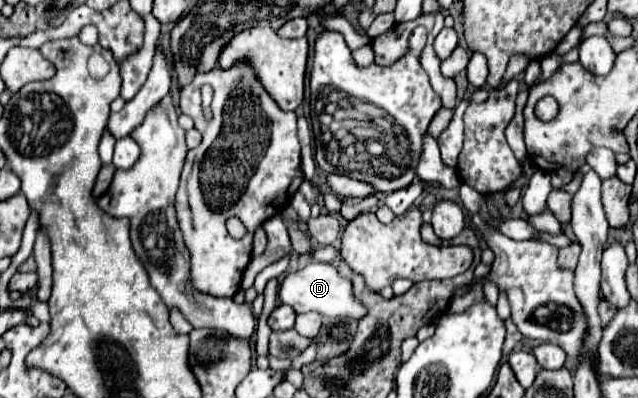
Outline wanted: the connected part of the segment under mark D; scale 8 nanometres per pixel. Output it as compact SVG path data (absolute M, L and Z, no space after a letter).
M311 262L303 270L287 274L285 280L279 286L279 298L281 298L283 304L293 306L297 314L315 310L315 312L319 312L323 316L339 318L339 320L347 320L347 318L361 320L363 314L367 314L367 308L353 294L351 280L343 278L339 274L339 270L337 270L337 266L323 264L323 262Z

